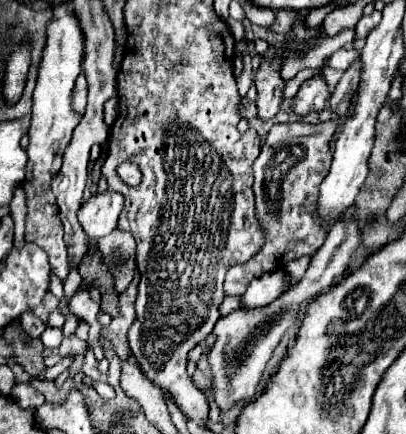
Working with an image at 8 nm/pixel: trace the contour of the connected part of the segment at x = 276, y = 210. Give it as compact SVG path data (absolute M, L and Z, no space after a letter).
M354 62L338 82L328 106L336 112L336 118L318 124L274 124L266 136L260 156L254 162L254 194L256 194L256 212L266 228L266 244L258 256L252 256L246 264L230 268L226 274L226 294L244 294L248 284L272 270L282 268L290 260L296 260L304 254L312 256L324 242L328 234L328 224L318 214L318 196L320 184L324 182L332 150L330 140L338 124L346 118L346 112L352 106L356 88L360 82L360 62Z

